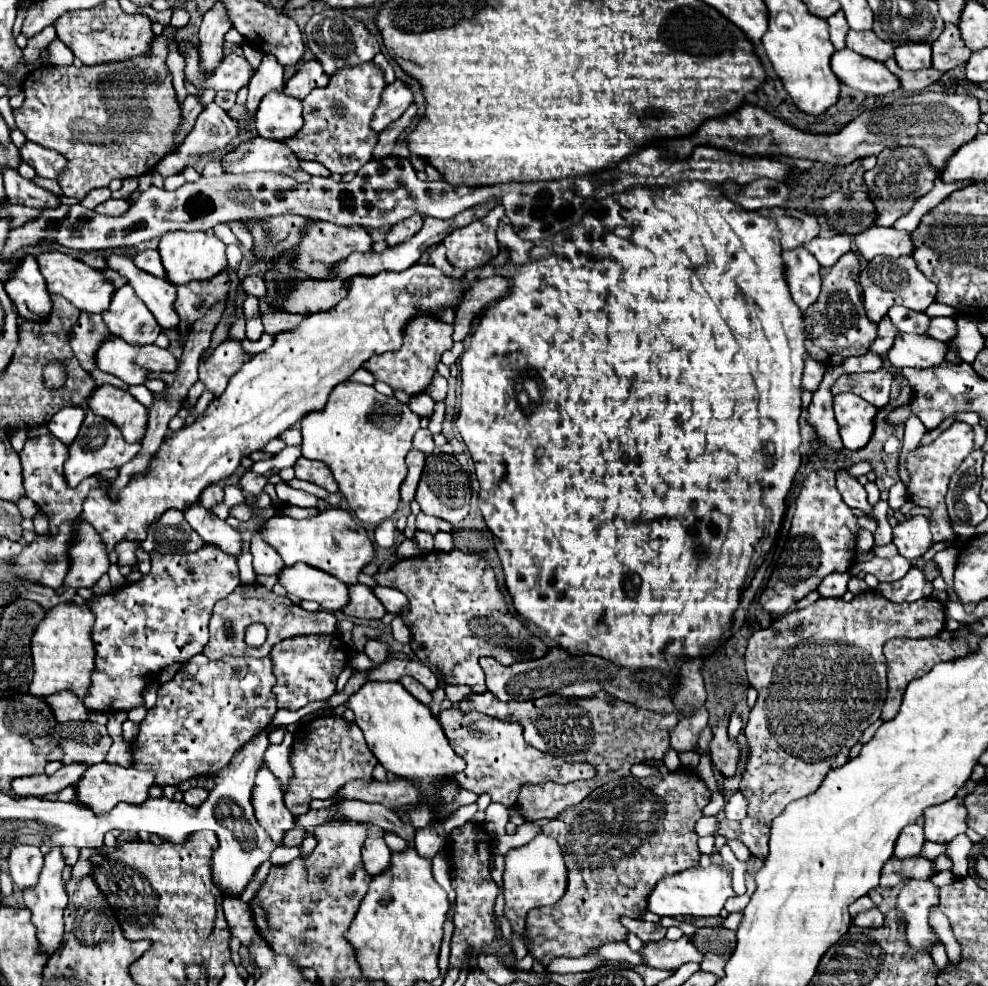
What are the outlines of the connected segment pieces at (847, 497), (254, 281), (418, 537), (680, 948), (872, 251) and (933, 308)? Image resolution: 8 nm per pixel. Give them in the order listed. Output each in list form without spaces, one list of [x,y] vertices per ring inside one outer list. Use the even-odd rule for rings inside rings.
[[[842,469],[842,471],[836,473],[836,487],[838,487],[838,491],[840,491],[840,495],[842,495],[842,499],[844,499],[846,505],[860,509],[860,511],[864,511],[866,517],[874,519],[872,505],[870,505],[868,499],[866,499],[866,489],[858,483],[858,479],[850,477],[850,475]]]
[[[248,275],[244,281],[242,281],[242,287],[248,295],[254,295],[254,297],[264,297],[266,295],[266,283],[260,275]]]
[[[417,530],[413,540],[422,551],[431,552],[434,550],[433,536],[429,533]]]
[[[680,937],[678,941],[662,939],[658,943],[648,943],[640,951],[646,959],[646,965],[658,969],[678,969],[688,961],[702,961],[702,953],[696,949],[692,937]]]
[[[870,227],[854,237],[856,251],[864,259],[882,257],[902,257],[914,253],[914,243],[908,231],[896,231],[892,227]]]
[[[938,302],[932,303],[925,313],[931,318],[942,316],[954,318],[955,314],[957,315],[957,311],[953,307]]]

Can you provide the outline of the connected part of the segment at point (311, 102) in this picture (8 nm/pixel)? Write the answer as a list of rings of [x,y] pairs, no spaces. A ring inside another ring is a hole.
[[[374,63],[346,67],[330,77],[328,87],[314,89],[304,99],[304,127],[284,143],[306,161],[318,161],[332,173],[346,175],[358,171],[372,159],[376,133],[370,129],[374,109],[380,105],[380,93],[386,87],[382,71]]]

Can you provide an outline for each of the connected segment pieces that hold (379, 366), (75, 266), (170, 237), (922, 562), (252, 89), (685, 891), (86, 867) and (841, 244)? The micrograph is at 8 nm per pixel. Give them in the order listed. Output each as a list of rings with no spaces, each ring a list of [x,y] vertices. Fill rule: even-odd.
[[[418,315],[418,319],[412,319],[406,325],[406,335],[402,337],[402,347],[398,351],[388,351],[386,355],[374,355],[370,357],[362,367],[368,369],[374,379],[384,381],[396,391],[404,391],[406,395],[418,395],[426,391],[426,387],[432,381],[434,369],[440,363],[440,357],[444,351],[452,347],[452,327],[438,317],[432,315]]]
[[[56,249],[42,253],[38,257],[38,265],[40,265],[40,271],[42,271],[46,283],[48,283],[48,291],[52,295],[66,297],[74,307],[78,307],[80,311],[86,311],[86,313],[100,313],[102,315],[102,311],[108,311],[110,299],[112,299],[116,289],[102,275],[102,271],[92,269],[86,263],[82,263],[80,259],[74,259],[74,257],[70,257],[66,253],[60,253]]]
[[[166,233],[160,239],[162,265],[166,267],[166,279],[172,285],[184,285],[188,281],[206,281],[226,269],[226,245],[214,233]]]
[[[918,557],[918,559],[914,559],[914,561],[910,561],[912,563],[912,567],[916,567],[916,569],[920,569],[922,573],[924,573],[924,577],[926,577],[926,581],[934,581],[938,575],[940,575],[940,569],[938,569],[938,565],[936,563],[932,563],[932,561],[928,561],[928,559],[924,559],[924,557]]]
[[[264,55],[262,65],[256,69],[256,73],[248,85],[248,101],[246,101],[248,119],[246,119],[246,125],[250,125],[250,117],[256,113],[262,97],[270,91],[282,91],[282,89],[284,89],[284,69],[278,65],[278,61],[272,55]]]
[[[710,865],[710,867],[698,867],[682,871],[674,877],[662,879],[652,895],[648,897],[648,911],[660,915],[660,917],[680,917],[680,915],[692,915],[692,917],[718,917],[724,909],[724,903],[736,897],[736,891],[732,889],[732,877],[724,867]]]
[[[82,848],[80,851],[79,859],[72,867],[72,879],[80,879],[80,877],[86,877],[90,871],[92,871],[92,861],[90,861],[90,857],[92,855],[98,855],[100,851],[95,848]]]
[[[834,235],[834,237],[816,237],[810,243],[804,243],[804,247],[818,259],[822,267],[834,265],[844,253],[852,249],[852,237],[850,235]]]

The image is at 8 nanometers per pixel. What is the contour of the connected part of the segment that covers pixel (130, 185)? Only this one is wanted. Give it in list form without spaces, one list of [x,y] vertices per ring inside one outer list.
[[[138,178],[124,179],[122,187],[115,192],[112,192],[111,197],[114,199],[122,199],[125,195],[134,192],[138,187]]]

